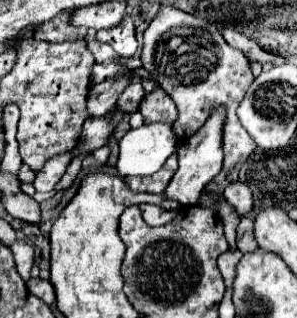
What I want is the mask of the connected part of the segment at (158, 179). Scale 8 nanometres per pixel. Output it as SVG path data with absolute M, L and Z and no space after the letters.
M176 153L166 159L166 163L162 165L160 171L156 171L150 177L126 177L126 183L130 185L130 189L134 191L146 191L146 193L162 193L166 189L166 185L170 183L172 175L178 169L178 161L176 161Z

